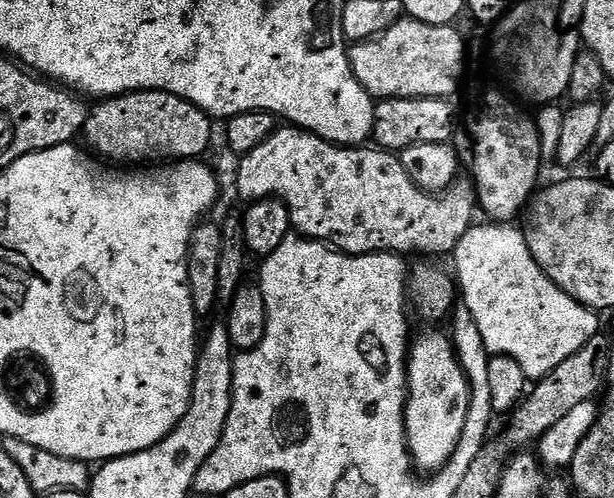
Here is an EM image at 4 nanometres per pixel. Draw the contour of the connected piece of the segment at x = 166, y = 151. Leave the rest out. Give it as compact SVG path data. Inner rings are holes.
M129 92L95 104L98 105L95 108L93 105L86 114L84 140L99 157L107 156L102 158L118 166L198 160L205 157L202 155L209 150L210 139L214 136L211 117L171 92Z

